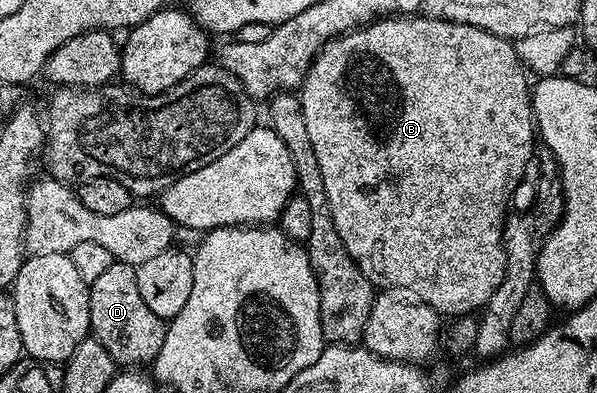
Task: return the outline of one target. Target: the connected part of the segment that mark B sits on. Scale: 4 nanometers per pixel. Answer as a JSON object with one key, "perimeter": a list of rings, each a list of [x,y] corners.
{"perimeter":[[[389,16],[376,20],[354,32],[337,36],[316,56],[298,89],[302,114],[306,114],[306,131],[310,134],[310,143],[314,145],[318,166],[322,166],[322,183],[326,185],[326,202],[330,202],[334,230],[338,230],[342,246],[346,246],[350,258],[354,258],[362,274],[366,274],[373,285],[384,290],[399,290],[421,304],[430,305],[444,318],[464,318],[479,313],[490,294],[498,290],[506,274],[504,222],[510,212],[508,203],[532,160],[536,144],[538,148],[530,80],[528,84],[524,75],[526,69],[520,62],[513,41],[486,34],[486,30],[478,30],[474,26],[431,20],[425,16]]]}

